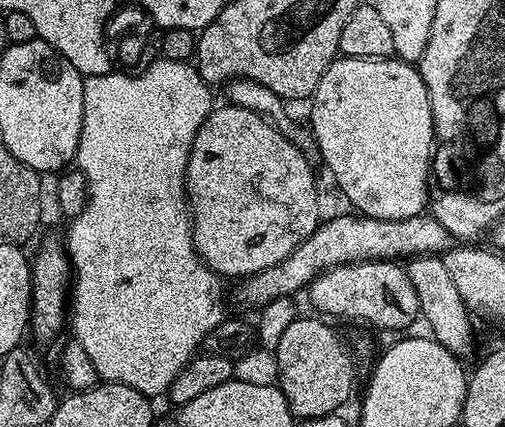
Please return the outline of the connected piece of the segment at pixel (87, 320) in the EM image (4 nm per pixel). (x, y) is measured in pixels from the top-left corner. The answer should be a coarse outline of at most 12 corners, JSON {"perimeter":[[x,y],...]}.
{"perimeter":[[192,63],[86,76],[71,336],[164,397],[227,318]]}

